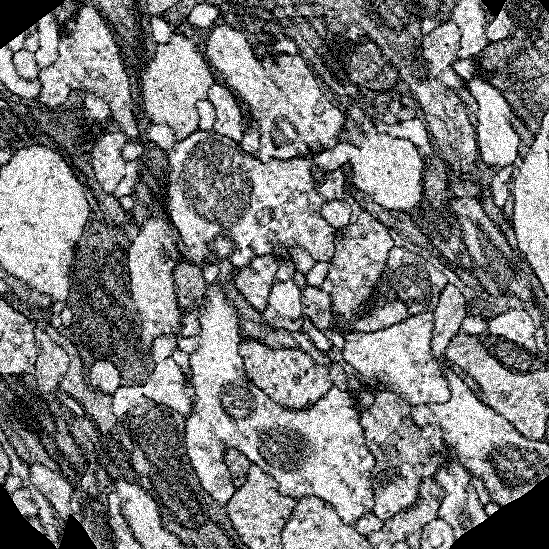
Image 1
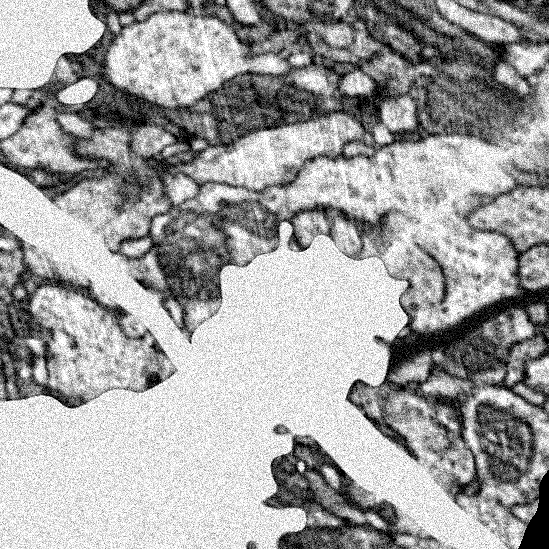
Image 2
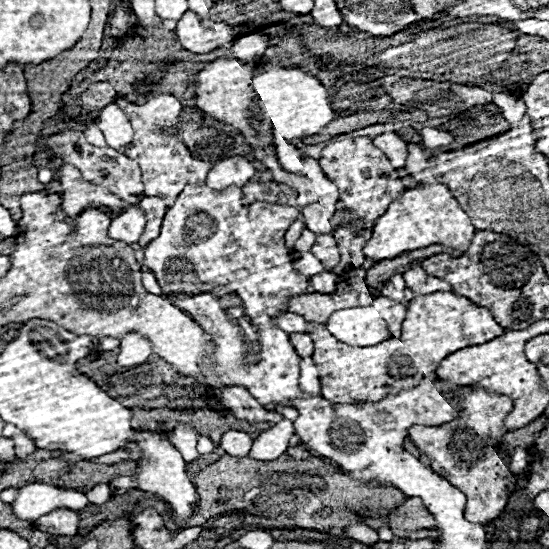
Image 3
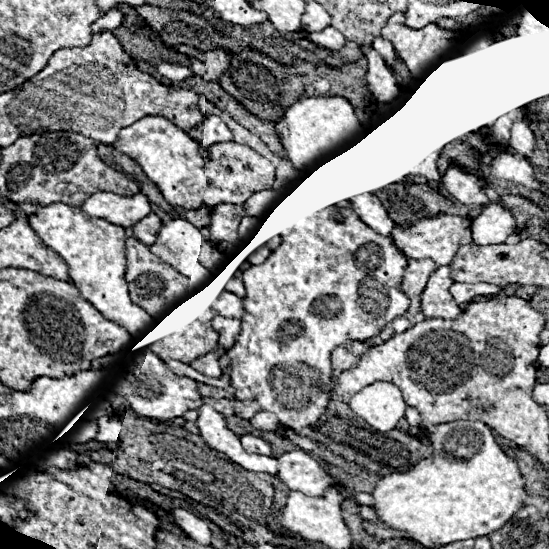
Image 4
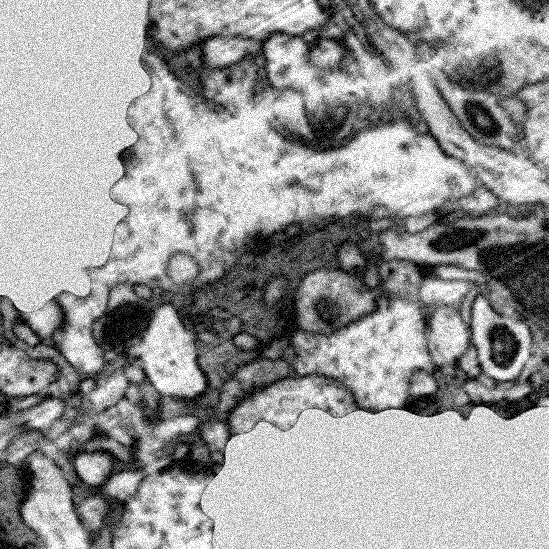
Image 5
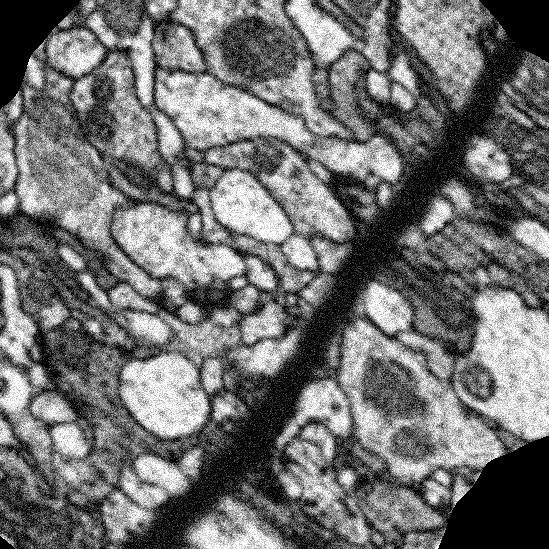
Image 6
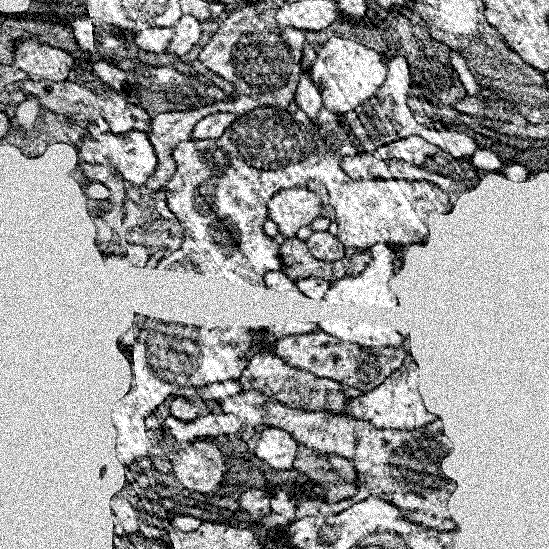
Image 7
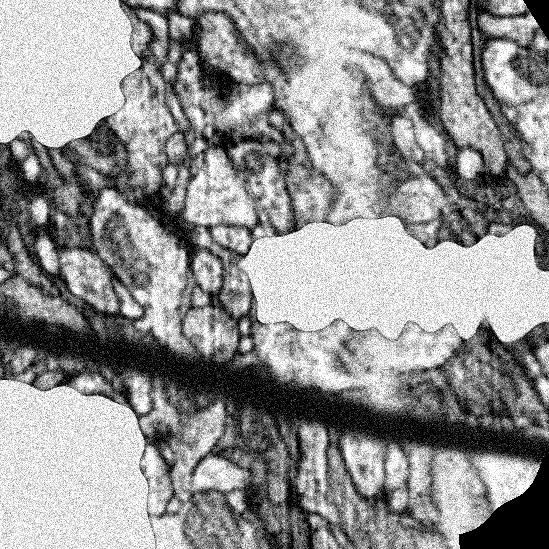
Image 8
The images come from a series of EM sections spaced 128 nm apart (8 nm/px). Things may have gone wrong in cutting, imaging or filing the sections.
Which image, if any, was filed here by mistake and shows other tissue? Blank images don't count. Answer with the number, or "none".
5

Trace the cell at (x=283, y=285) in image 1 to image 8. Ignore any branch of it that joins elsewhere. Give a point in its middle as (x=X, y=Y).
(x=215, y=194)

